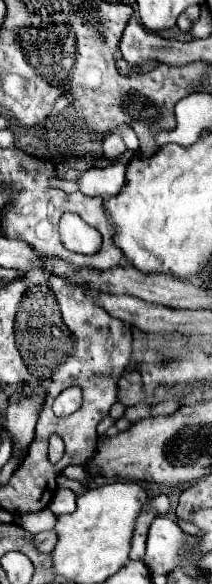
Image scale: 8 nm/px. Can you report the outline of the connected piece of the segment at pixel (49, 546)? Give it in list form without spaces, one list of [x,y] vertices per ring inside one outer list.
[[[51,529],[51,531],[43,531],[43,533],[35,535],[35,543],[37,543],[37,549],[41,553],[51,553],[55,549],[55,543],[57,543],[57,531]]]

